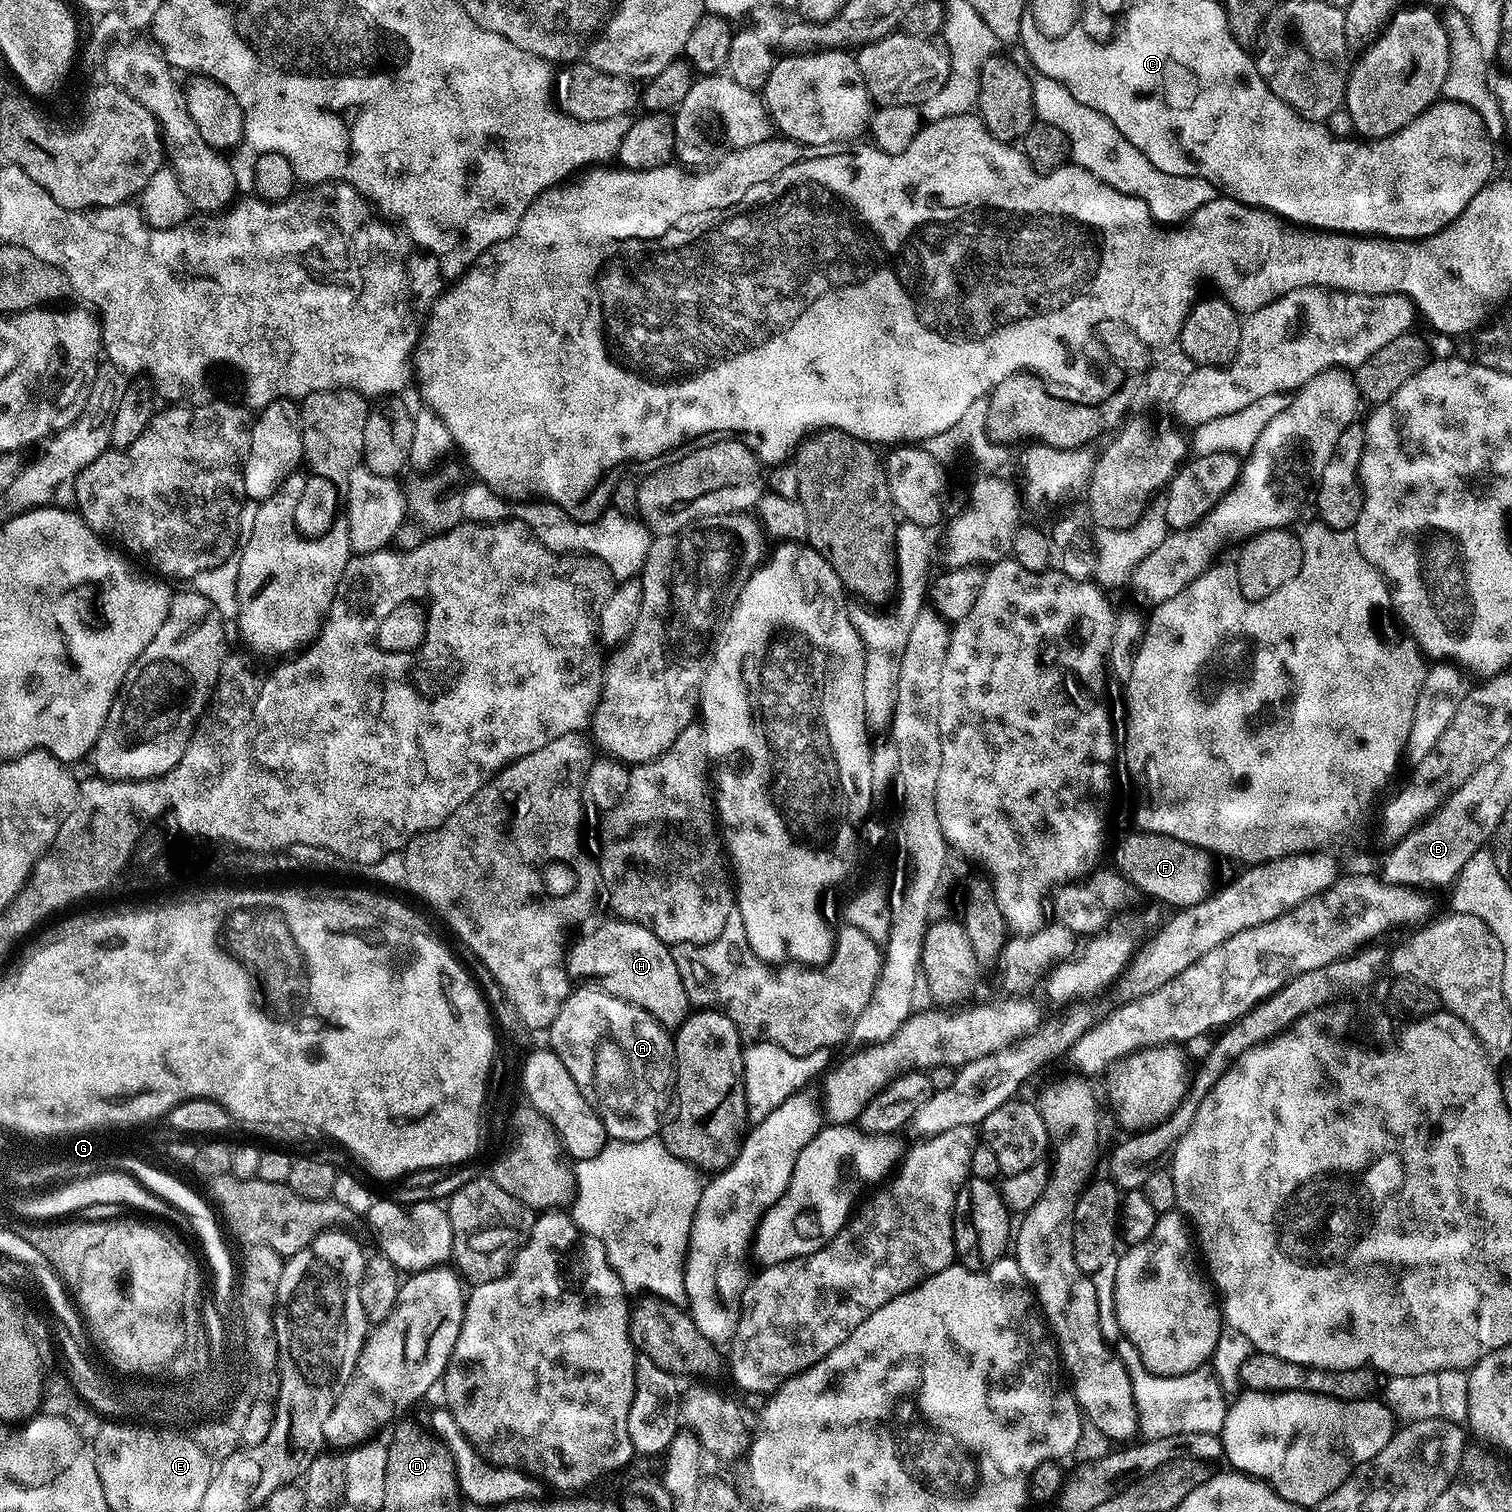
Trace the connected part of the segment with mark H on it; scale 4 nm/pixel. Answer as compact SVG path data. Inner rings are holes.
M604 920L566 952L569 977L576 982L591 982L604 991L636 1004L663 1024L675 1030L690 1014L690 1001L682 986L678 966L674 966L672 949L646 926L631 924L629 920Z

